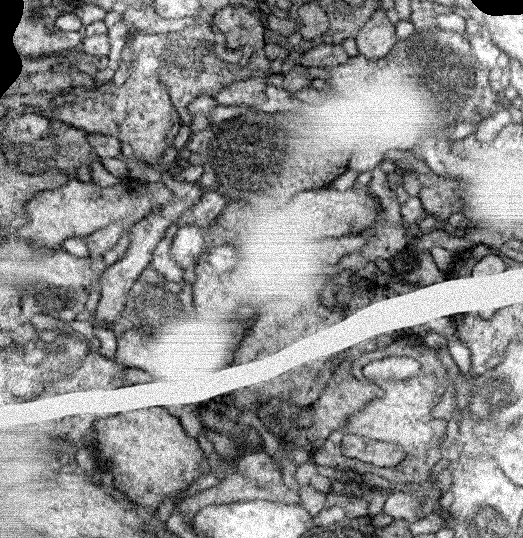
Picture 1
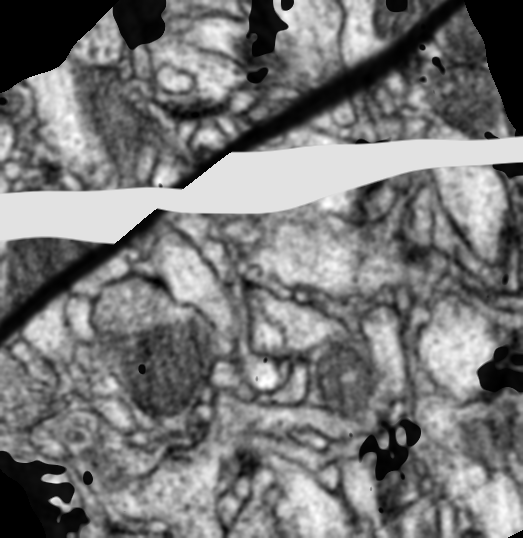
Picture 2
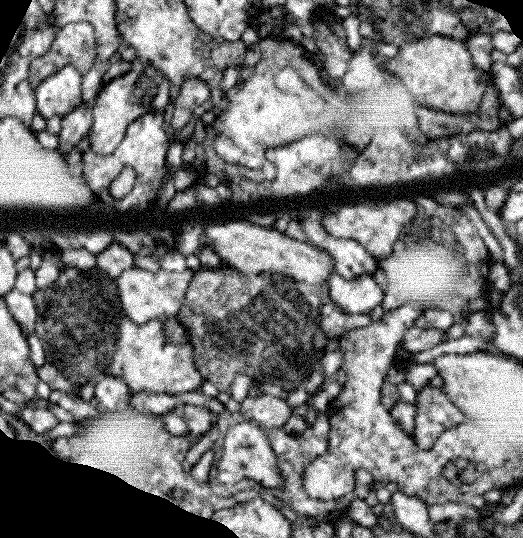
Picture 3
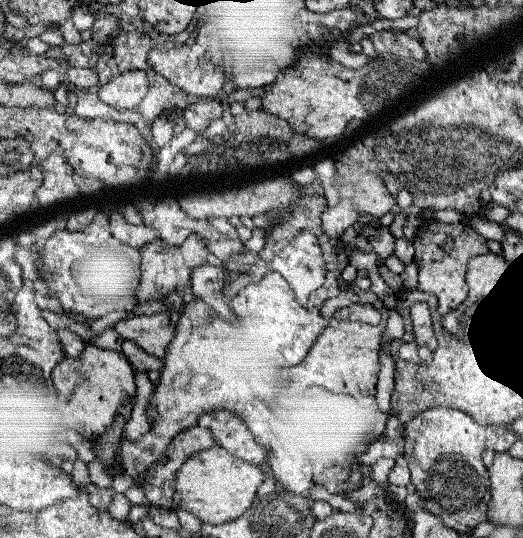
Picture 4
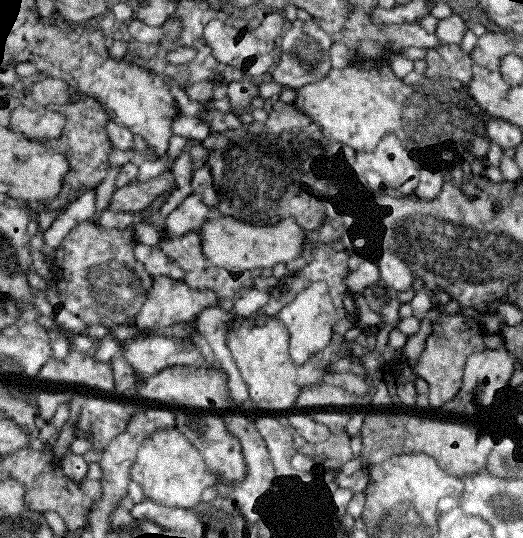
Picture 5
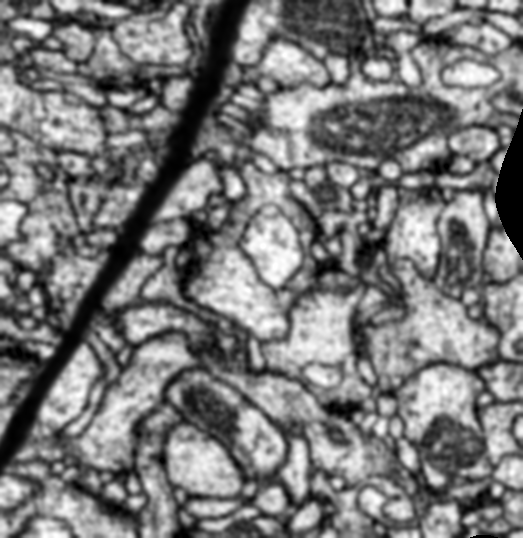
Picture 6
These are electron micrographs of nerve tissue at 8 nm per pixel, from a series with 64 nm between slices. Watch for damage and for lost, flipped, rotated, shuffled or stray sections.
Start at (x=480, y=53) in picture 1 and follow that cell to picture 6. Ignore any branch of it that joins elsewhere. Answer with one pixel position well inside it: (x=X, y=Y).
(x=389, y=6)

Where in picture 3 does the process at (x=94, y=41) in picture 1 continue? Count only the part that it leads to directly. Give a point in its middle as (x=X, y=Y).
(x=362, y=513)

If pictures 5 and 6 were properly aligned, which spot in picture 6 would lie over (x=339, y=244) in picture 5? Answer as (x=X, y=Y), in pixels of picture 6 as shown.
(x=272, y=163)

